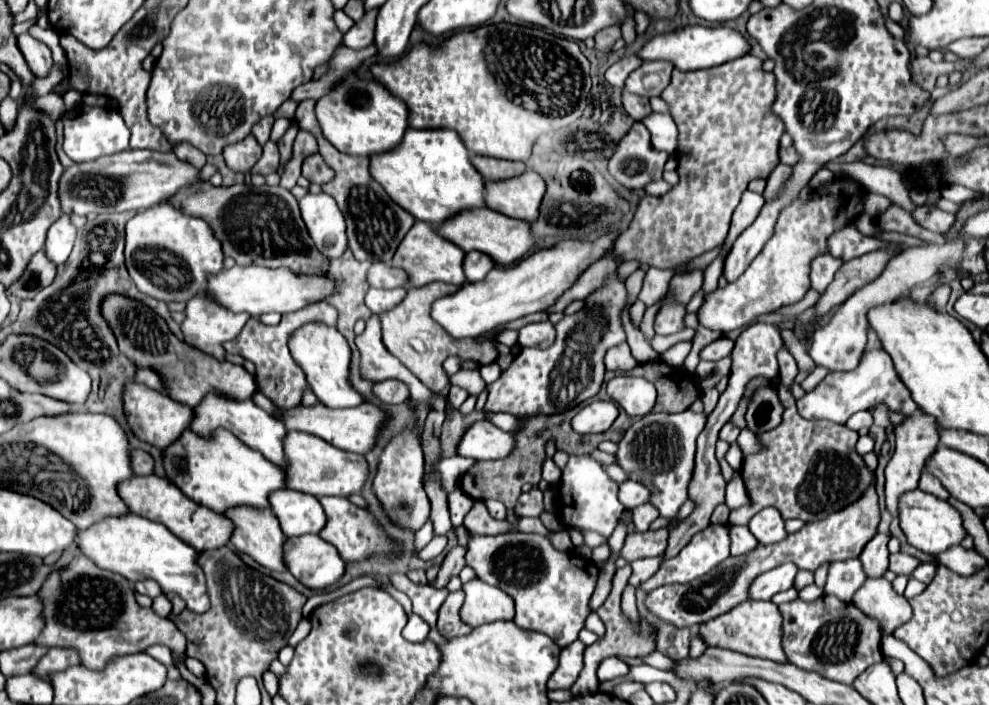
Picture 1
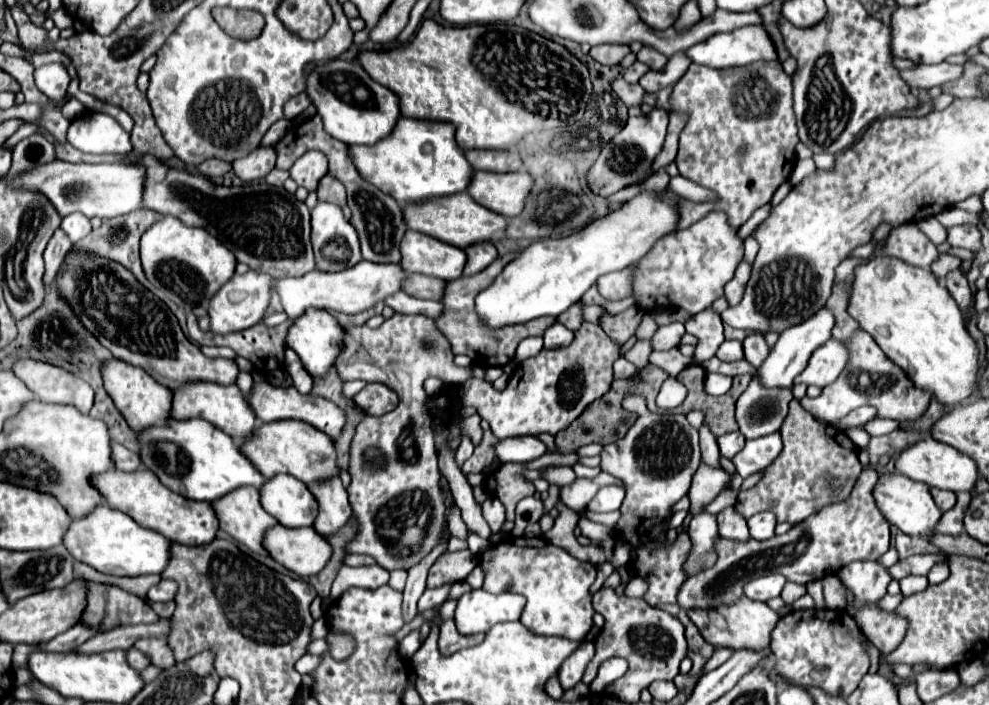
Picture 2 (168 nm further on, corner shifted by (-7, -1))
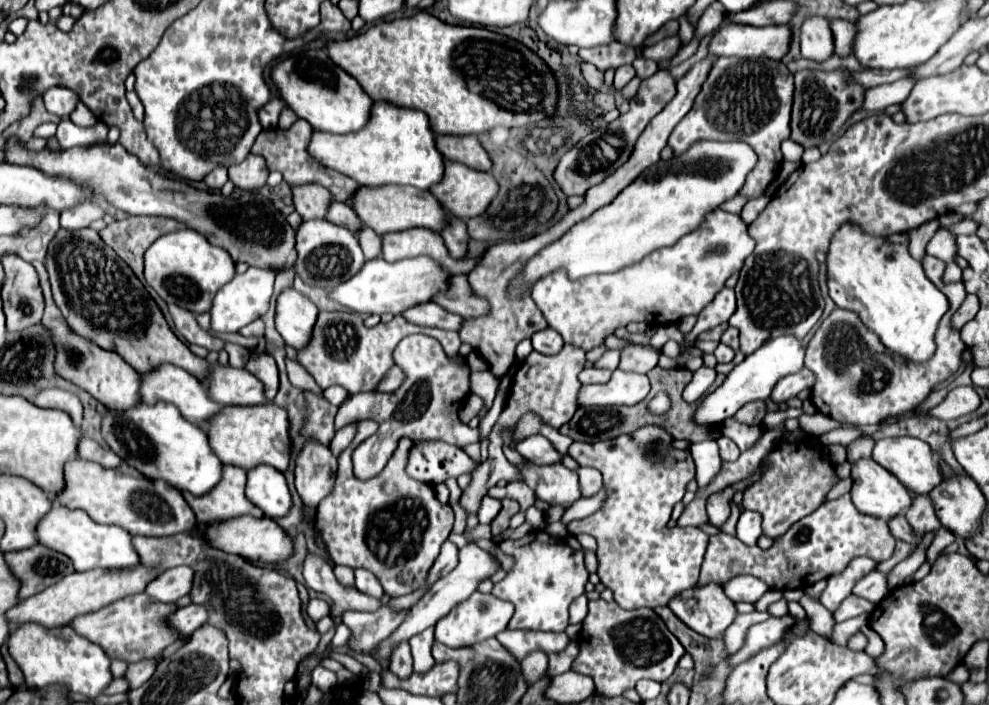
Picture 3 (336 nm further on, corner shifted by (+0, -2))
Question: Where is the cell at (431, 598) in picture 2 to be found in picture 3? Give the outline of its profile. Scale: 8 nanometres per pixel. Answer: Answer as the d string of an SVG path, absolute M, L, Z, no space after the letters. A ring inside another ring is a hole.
M384 604L372 614L346 612L342 622L352 630L350 648L354 652L370 652L404 622L406 614L408 610L394 610L390 604Z

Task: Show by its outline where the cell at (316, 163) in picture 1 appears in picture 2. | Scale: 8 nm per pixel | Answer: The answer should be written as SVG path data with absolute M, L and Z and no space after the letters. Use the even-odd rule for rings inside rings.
M325 175L319 183L319 189L317 189L317 197L319 201L327 201L327 203L333 203L333 205L339 205L341 209L347 205L347 195L345 195L345 187L341 181L337 181L335 177L331 175Z

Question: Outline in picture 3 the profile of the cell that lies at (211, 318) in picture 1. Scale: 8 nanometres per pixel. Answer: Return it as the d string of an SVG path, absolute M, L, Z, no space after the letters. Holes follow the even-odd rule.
M248 268L244 274L236 274L228 284L222 286L222 290L216 294L210 316L212 316L212 330L224 334L224 332L240 332L246 324L252 320L260 318L266 314L272 298L272 286L274 286L274 276L270 270L260 270L260 268Z

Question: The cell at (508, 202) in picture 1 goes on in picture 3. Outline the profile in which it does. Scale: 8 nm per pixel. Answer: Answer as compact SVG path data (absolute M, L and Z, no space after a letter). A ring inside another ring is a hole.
M446 160L444 182L430 192L436 194L436 198L440 198L440 202L444 202L444 206L456 214L456 218L468 220L484 214L498 190L500 184L490 172L468 170L468 166Z

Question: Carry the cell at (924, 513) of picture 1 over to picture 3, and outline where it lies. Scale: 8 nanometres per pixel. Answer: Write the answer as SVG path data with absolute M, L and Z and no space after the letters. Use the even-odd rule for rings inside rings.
M862 458L858 460L854 466L852 466L852 478L854 478L854 484L852 484L852 502L854 506L868 514L868 516L876 516L876 518L882 518L882 520L892 520L900 514L904 514L910 506L912 506L912 494L908 488L904 488L900 484L900 480L896 480L886 468L882 468L880 464L876 464L872 458Z

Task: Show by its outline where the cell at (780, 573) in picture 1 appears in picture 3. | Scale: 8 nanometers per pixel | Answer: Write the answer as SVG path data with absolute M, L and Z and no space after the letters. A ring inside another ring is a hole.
M736 576L728 582L728 586L722 588L734 602L758 602L768 590L766 582L760 582L760 578L752 576Z

